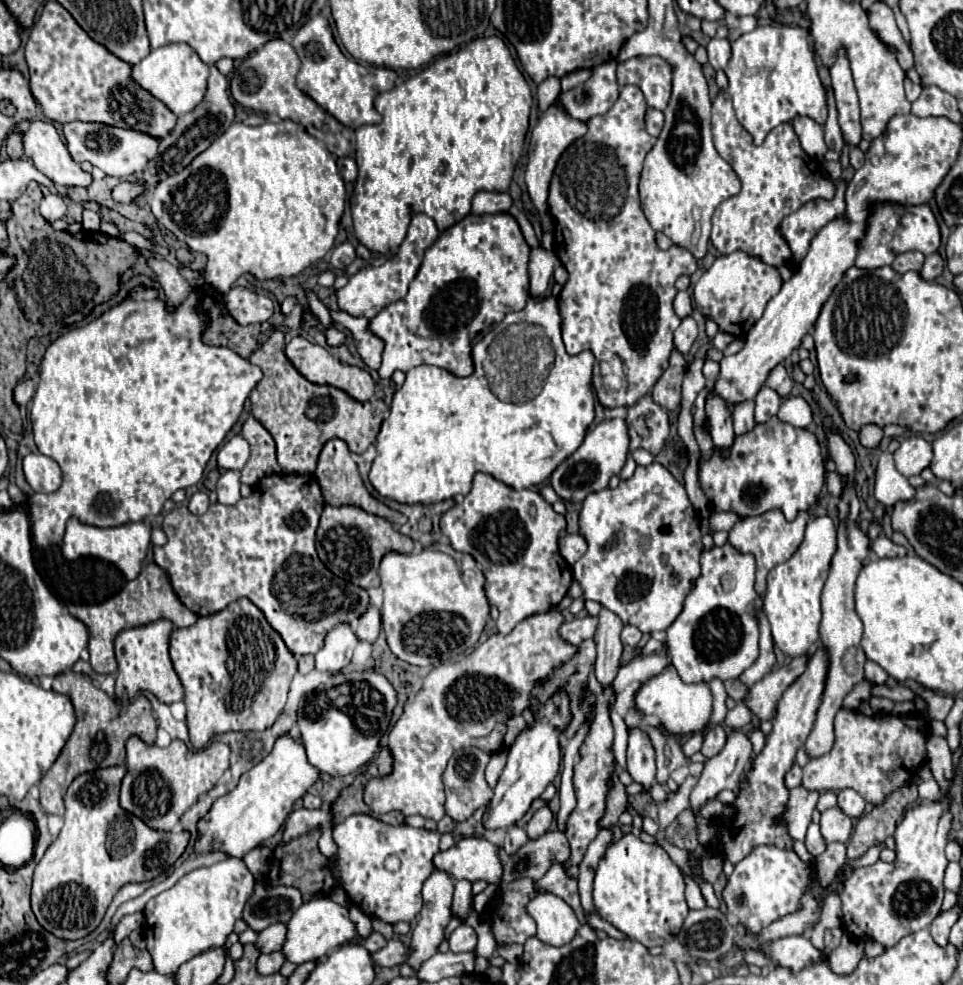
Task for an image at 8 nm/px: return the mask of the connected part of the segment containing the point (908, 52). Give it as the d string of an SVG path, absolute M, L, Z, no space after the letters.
M874 3L868 11L868 21L872 31L878 35L878 39L896 55L898 65L908 71L914 67L914 57L908 41L902 37L894 13L886 3Z

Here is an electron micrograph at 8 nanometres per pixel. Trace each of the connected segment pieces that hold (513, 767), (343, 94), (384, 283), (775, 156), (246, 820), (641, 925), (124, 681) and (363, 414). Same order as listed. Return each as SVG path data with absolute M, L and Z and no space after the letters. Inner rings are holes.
M564 693L554 695L546 705L536 709L536 719L530 723L528 731L522 731L514 745L508 749L508 763L498 779L498 785L494 787L494 797L486 805L482 825L486 829L508 829L516 825L526 811L530 809L532 801L540 797L540 793L552 783L552 779L558 773L560 765L560 733L570 721L570 711L568 711L568 697ZM548 717L550 723L542 723L540 719Z
M316 15L310 21L306 21L306 25L302 25L302 29L298 29L298 33L294 35L292 47L296 49L302 61L296 85L300 91L312 97L324 111L328 111L334 119L338 119L342 125L350 129L382 121L380 113L372 105L378 93L394 87L396 73L392 69L360 65L356 61L346 59L340 47L336 45L330 23L326 21L324 15ZM372 73L374 73L374 95L372 95Z
M418 213L412 217L410 227L408 227L408 235L404 239L404 243L400 245L398 253L388 259L384 265L380 267L368 267L368 269L360 269L356 275L352 275L348 279L348 283L336 291L336 299L338 299L338 309L352 315L352 317L366 317L366 319L374 319L386 305L406 297L408 285L412 283L412 279L416 277L416 271L422 263L424 251L436 241L436 237L440 235L440 231L436 229L436 223L424 215Z
M720 91L712 103L712 133L714 145L724 161L732 165L742 181L742 191L718 205L712 217L712 245L720 253L744 251L750 257L760 259L766 265L780 267L790 259L790 249L786 241L778 235L778 225L782 217L798 211L810 199L832 199L834 183L824 177L816 159L808 157L798 141L790 123L782 123L772 129L762 145L754 145L750 133L738 123L730 95Z
M290 735L280 737L272 753L244 773L234 791L214 801L210 811L198 821L198 839L194 855L200 853L226 853L228 857L244 857L248 851L270 839L284 823L292 805L318 781L318 769L306 761L300 743Z
M628 833L622 839L614 841L606 855L602 857L596 877L594 877L594 907L602 919L612 923L616 929L620 929L628 939L640 941L644 947L654 947L654 945L664 945L672 939L676 939L686 913L688 905L684 901L684 877L676 863L668 857L668 853L658 847L658 845L648 845L640 841L640 837Z
M158 619L154 623L124 629L118 633L114 647L116 647L116 661L118 661L118 677L116 677L116 697L128 695L128 699L136 697L138 691L150 691L158 697L158 701L172 705L184 699L184 687L172 667L168 649L170 649L170 633L174 625L168 619Z
M274 331L270 339L260 345L250 361L264 373L262 381L250 393L252 415L270 431L276 441L276 455L282 473L310 475L316 471L318 455L326 441L342 439L352 453L364 453L380 431L380 423L388 413L384 401L372 397L370 401L354 401L344 391L328 385L314 385L304 379L284 355L284 335Z

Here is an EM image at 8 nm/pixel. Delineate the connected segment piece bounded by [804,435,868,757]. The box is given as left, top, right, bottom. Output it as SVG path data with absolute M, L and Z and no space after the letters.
M828 435L828 447L830 447L830 455L838 467L840 475L848 475L850 481L846 485L846 489L840 495L840 527L838 527L838 551L832 559L832 567L830 567L830 575L828 581L824 585L822 591L822 623L820 623L820 641L824 651L828 653L830 665L828 665L828 675L826 675L826 687L824 687L824 697L822 703L818 707L818 715L816 715L816 723L814 723L812 733L806 739L806 751L810 757L820 757L826 755L832 745L834 745L834 719L838 709L842 709L842 699L848 695L848 691L860 683L864 679L864 663L866 663L866 655L864 649L860 647L860 639L862 639L862 621L858 619L856 611L854 611L854 583L856 577L862 569L862 559L868 555L868 537L860 531L860 527L856 525L858 519L858 511L860 511L860 501L854 493L854 485L852 485L852 477L854 477L854 455L850 451L850 447L844 443L844 439L840 435Z

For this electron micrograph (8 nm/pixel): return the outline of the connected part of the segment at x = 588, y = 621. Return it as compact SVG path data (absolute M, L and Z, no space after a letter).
M586 615L586 617L578 617L570 623L564 623L560 627L560 635L564 641L568 641L572 645L580 645L584 639L594 637L596 629L598 629L598 617Z

